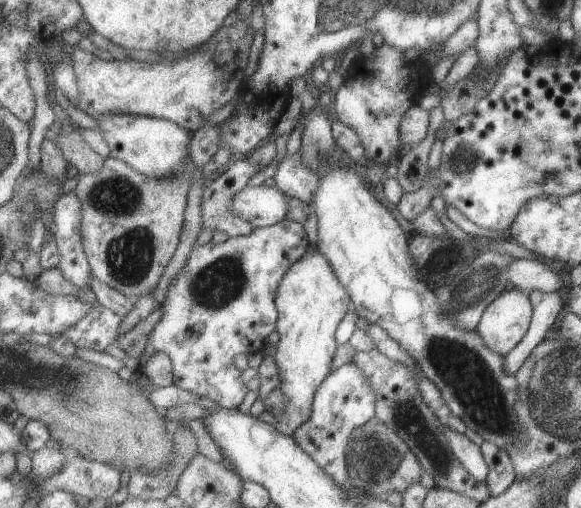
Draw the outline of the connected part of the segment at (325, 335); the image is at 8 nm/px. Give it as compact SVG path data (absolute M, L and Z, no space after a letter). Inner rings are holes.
M317 244L316 248L310 245L306 256L286 273L281 289L278 289L277 304L281 313L278 328L281 340L275 356L285 382L282 389L288 398L286 413L277 417L277 428L284 435L294 436L314 415L317 393L332 375L332 365L340 347L338 327L355 303L350 290L346 289L341 277L338 277L333 262Z

